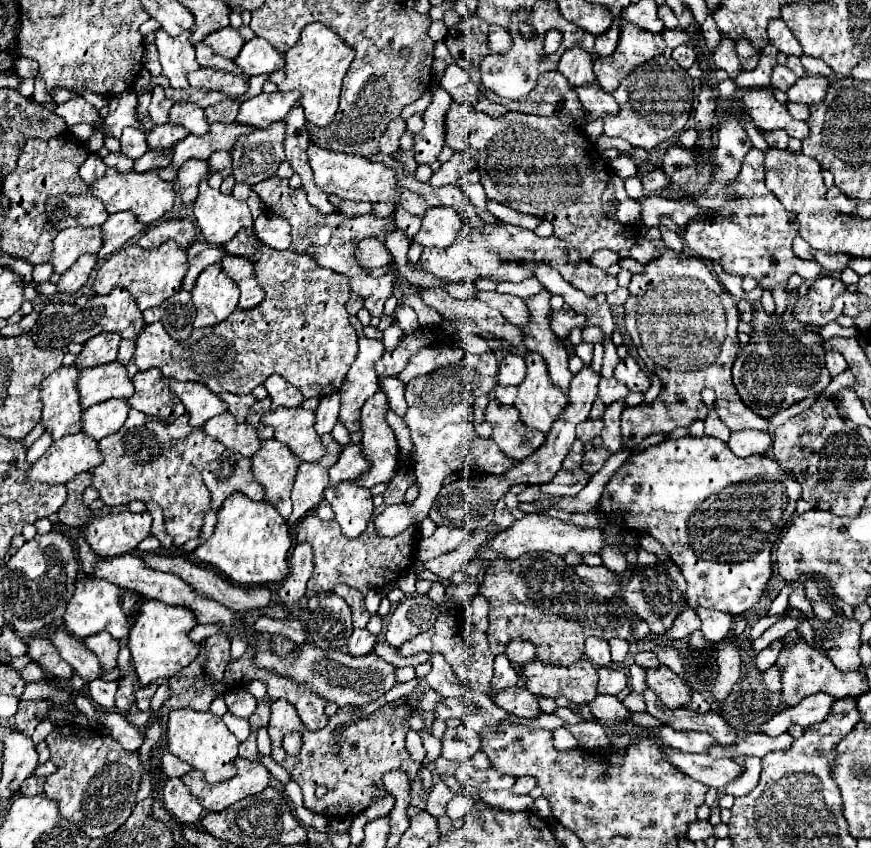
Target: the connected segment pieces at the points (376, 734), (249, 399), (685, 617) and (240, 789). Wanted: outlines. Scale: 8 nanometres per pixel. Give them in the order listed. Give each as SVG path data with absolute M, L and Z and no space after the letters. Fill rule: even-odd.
M408 696L388 702L364 718L360 718L358 706L344 706L344 708L338 708L338 712L328 720L328 724L322 730L310 732L296 718L296 708L292 704L288 704L286 700L274 700L270 704L270 724L268 724L268 734L272 740L272 758L282 768L286 768L292 780L302 788L304 806L312 814L324 816L328 820L344 820L344 818L352 820L370 804L386 796L382 774L400 768L402 772L408 774L410 784L418 778L420 764L410 760L410 754L405 746L406 732L410 730L408 720L412 714L414 714L414 708L410 706ZM296 724L300 724L302 748L296 756L290 756L282 746L282 738L288 732L294 732ZM340 724L348 724L348 728L342 734L342 738L334 742L332 730ZM320 784L324 784L330 794L316 798L316 786Z
M220 394L220 398L226 402L228 412L236 418L236 422L244 422L246 420L246 412L248 408L256 402L252 394L248 396L236 396L236 394Z
M684 608L684 612L674 620L674 626L668 630L668 638L684 638L688 634L692 634L694 630L700 628L700 618L696 616L696 612L692 608Z
M236 758L236 776L232 776L228 780L208 784L208 782L204 782L204 778L198 770L192 770L192 772L180 776L180 780L184 780L184 784L190 788L192 796L196 796L200 800L200 804L204 806L206 812L220 812L242 798L262 792L268 786L270 774L268 774L266 766L258 760L252 762L252 760Z

